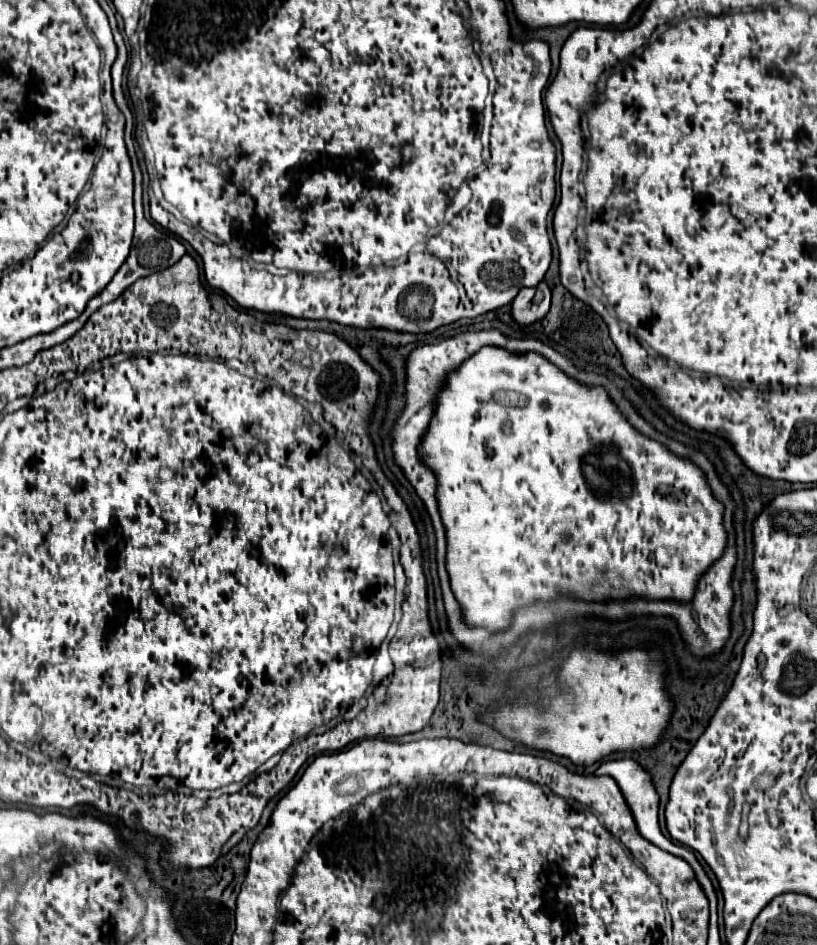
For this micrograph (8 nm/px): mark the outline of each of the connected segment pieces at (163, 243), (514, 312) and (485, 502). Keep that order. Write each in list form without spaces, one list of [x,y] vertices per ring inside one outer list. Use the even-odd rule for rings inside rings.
[[[135,168],[133,174],[135,174],[135,178],[137,178],[137,182],[135,182],[135,194],[133,194],[133,206],[135,206],[135,236],[133,236],[133,246],[131,246],[131,252],[129,252],[125,264],[123,264],[123,266],[117,270],[117,274],[113,276],[115,282],[113,282],[111,286],[107,286],[107,290],[101,292],[101,294],[111,294],[111,300],[115,298],[115,294],[119,294],[119,292],[115,292],[115,286],[117,286],[119,280],[123,280],[123,282],[121,282],[121,294],[123,294],[123,292],[125,292],[131,284],[135,284],[139,278],[145,278],[145,276],[149,276],[149,274],[155,274],[155,272],[159,272],[159,270],[165,270],[165,268],[173,266],[173,264],[185,254],[185,246],[183,246],[175,236],[171,236],[169,232],[157,230],[157,228],[145,218],[145,214],[143,214],[143,202],[141,202],[141,170]]]
[[[541,282],[537,288],[521,290],[515,296],[515,300],[511,302],[511,318],[521,326],[529,326],[545,318],[545,314],[549,312],[549,304],[551,304],[551,290],[545,282]]]
[[[491,346],[481,348],[467,362],[463,362],[463,366],[459,366],[459,370],[455,370],[455,374],[451,374],[451,378],[447,380],[447,390],[439,394],[439,410],[435,410],[435,418],[431,420],[431,426],[423,436],[423,446],[419,448],[419,452],[423,454],[427,464],[431,464],[431,470],[435,470],[435,476],[439,478],[439,510],[447,530],[447,572],[451,578],[451,590],[459,600],[467,622],[473,626],[485,626],[491,632],[507,628],[515,608],[530,605],[536,600],[548,602],[561,595],[579,596],[583,600],[631,596],[651,600],[691,598],[691,590],[695,590],[695,578],[699,578],[699,574],[703,574],[703,570],[711,566],[711,560],[719,558],[725,548],[727,534],[723,528],[723,504],[713,498],[705,474],[697,466],[693,466],[693,462],[671,454],[663,444],[639,434],[621,416],[621,412],[615,408],[603,388],[589,388],[585,384],[579,384],[537,354],[507,354],[507,350]],[[582,456],[599,458],[599,462],[595,464],[597,476],[591,474],[585,478],[581,469]]]

